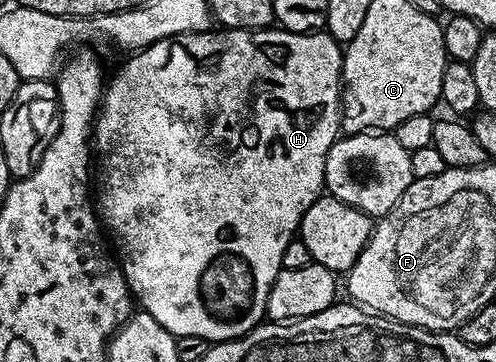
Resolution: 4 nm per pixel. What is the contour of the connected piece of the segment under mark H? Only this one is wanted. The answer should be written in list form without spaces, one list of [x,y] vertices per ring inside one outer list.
[[[220,28],[217,31],[217,34],[212,34],[213,32],[193,32],[170,36],[145,46],[142,50],[135,51],[129,57],[132,59],[129,62],[122,63],[120,71],[113,78],[111,75],[107,79],[100,109],[94,123],[94,150],[98,158],[100,154],[101,166],[100,211],[98,211],[98,214],[102,219],[103,229],[110,235],[115,257],[119,261],[120,269],[124,271],[124,279],[128,281],[128,289],[132,291],[133,299],[138,303],[139,309],[143,313],[154,316],[154,320],[158,320],[158,324],[162,324],[162,328],[166,328],[166,332],[170,332],[176,339],[182,336],[202,336],[210,344],[229,342],[232,338],[241,338],[243,334],[248,334],[255,326],[259,326],[265,321],[270,288],[282,269],[282,252],[286,252],[286,244],[290,244],[293,238],[297,237],[300,221],[306,212],[306,208],[310,208],[310,204],[314,204],[314,200],[321,197],[322,191],[325,189],[324,158],[330,152],[332,145],[336,143],[336,139],[341,137],[342,134],[342,130],[340,130],[340,110],[342,114],[342,79],[344,77],[344,52],[341,43],[335,42],[326,32],[299,34],[298,32],[290,32],[279,28],[269,28],[267,30],[226,30]]]

